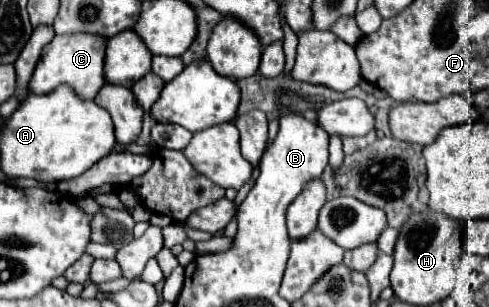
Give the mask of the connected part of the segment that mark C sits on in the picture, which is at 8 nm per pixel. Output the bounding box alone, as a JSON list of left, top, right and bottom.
[30,34,106,100]

